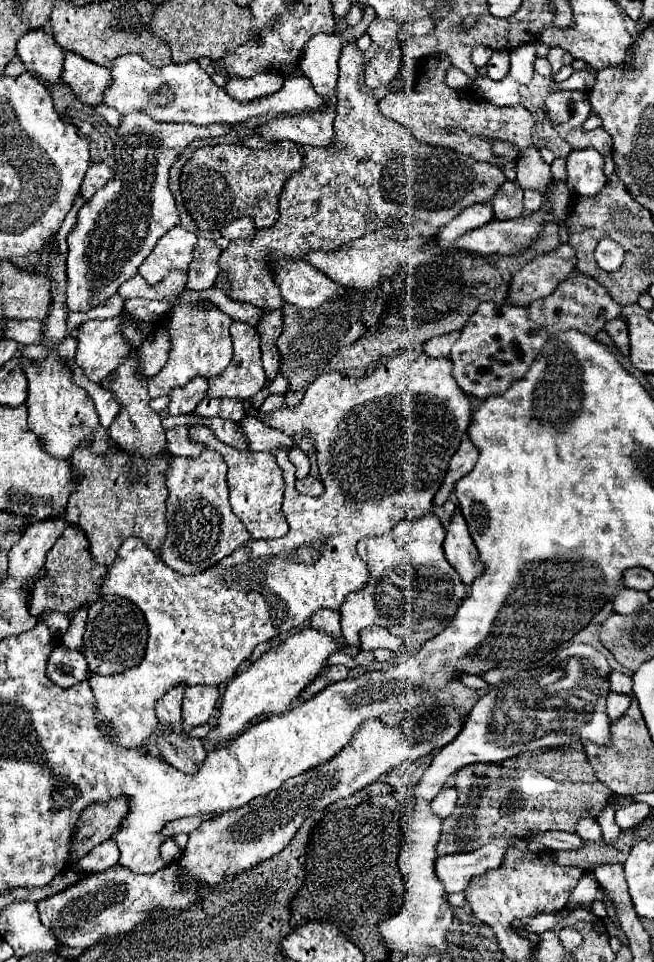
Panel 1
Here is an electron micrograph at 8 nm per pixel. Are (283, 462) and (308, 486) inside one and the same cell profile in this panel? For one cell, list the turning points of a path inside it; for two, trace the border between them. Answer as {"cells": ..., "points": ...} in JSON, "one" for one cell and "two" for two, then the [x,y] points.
{"cells":"two","points":[[297,480],[295,482],[296,489],[301,494],[310,497],[319,497],[324,492],[324,484],[322,483],[322,480],[320,480]]}

